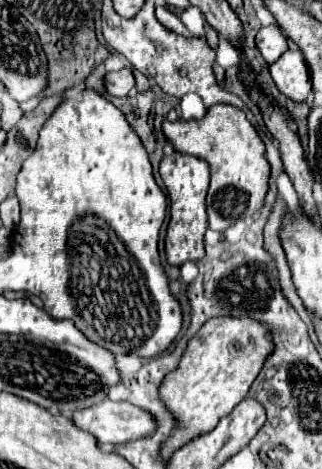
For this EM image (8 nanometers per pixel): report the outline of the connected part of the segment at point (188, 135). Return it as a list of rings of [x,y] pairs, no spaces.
[[[212,105],[200,121],[164,121],[162,131],[180,153],[202,157],[210,163],[210,189],[206,197],[210,229],[222,233],[238,219],[262,209],[268,193],[270,165],[264,157],[264,141],[258,137],[246,113],[234,105]]]

